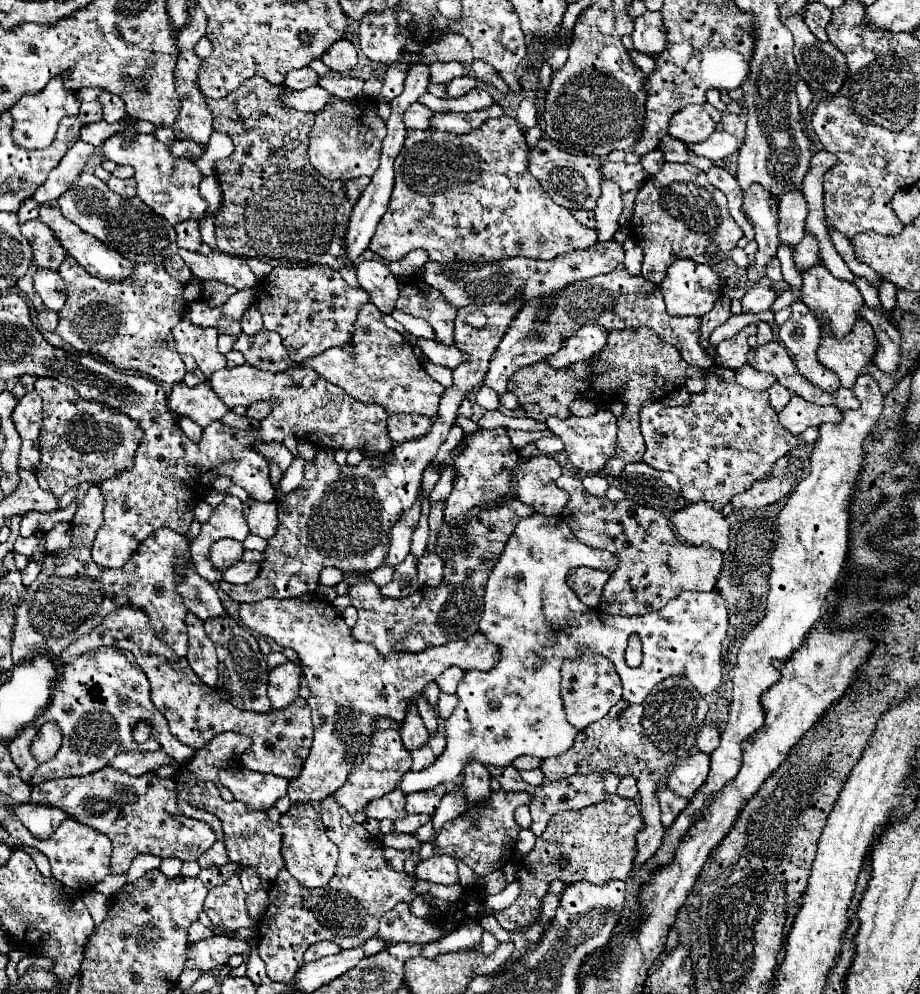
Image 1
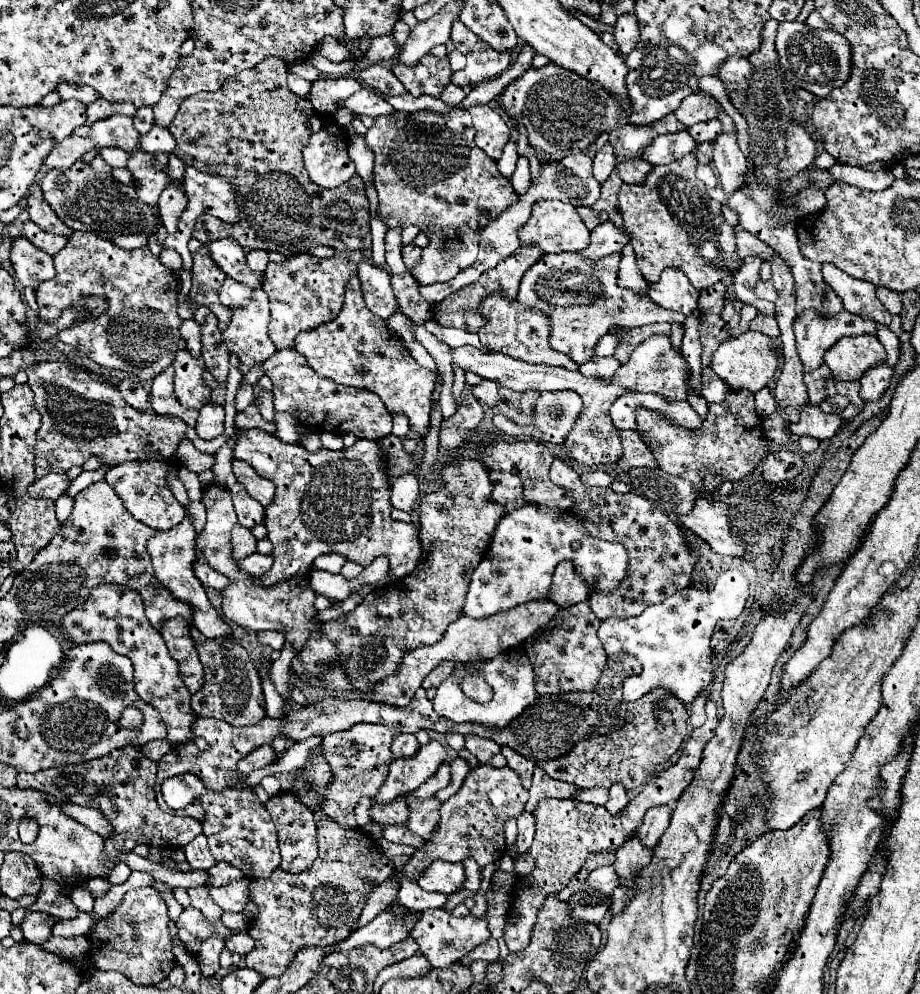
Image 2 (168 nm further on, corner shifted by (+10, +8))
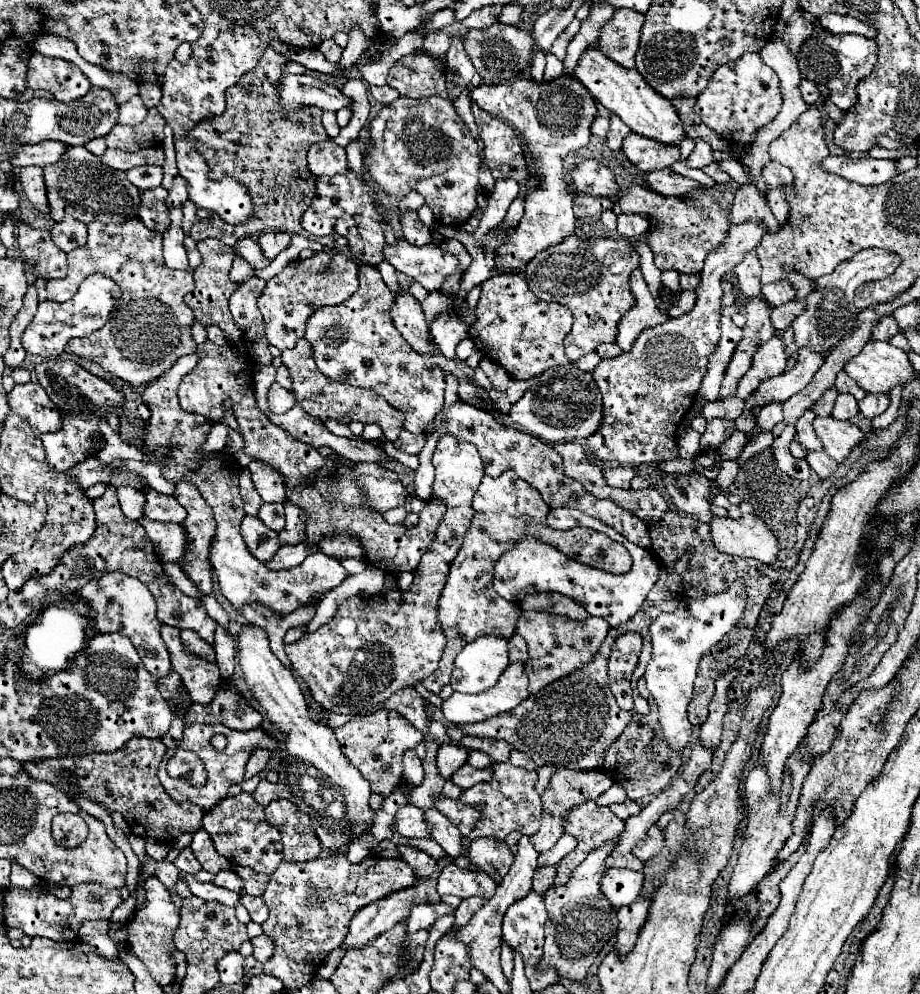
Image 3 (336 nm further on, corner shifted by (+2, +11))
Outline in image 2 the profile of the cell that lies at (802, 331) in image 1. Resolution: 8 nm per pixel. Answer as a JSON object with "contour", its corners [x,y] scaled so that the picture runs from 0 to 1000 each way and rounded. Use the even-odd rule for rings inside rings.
{"contour":[[[895,367],[888,373],[875,375],[875,387],[879,391],[879,405],[890,407],[892,403],[901,401],[908,397],[908,383],[903,379],[903,373],[899,367]]]}

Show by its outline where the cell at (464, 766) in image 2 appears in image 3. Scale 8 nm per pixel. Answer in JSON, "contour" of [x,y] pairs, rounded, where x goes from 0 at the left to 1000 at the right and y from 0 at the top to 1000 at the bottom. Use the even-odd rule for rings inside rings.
{"contour":[[[510,755],[510,765],[508,769],[516,771],[516,773],[529,773],[536,769],[536,765],[532,761],[527,761],[525,757],[518,757],[518,755]]]}

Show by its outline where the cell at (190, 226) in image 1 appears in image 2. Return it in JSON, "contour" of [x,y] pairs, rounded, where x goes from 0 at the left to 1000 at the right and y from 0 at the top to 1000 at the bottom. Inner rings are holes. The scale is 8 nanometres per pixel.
{"contour":[[[186,184],[175,194],[173,212],[175,212],[175,220],[177,220],[182,234],[192,232],[192,220],[195,220],[197,212],[201,212],[201,204],[203,204],[203,194],[201,194],[197,184]]]}

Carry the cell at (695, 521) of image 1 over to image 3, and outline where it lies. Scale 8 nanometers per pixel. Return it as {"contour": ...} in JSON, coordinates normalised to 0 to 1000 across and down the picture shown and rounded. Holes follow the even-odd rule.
{"contour":[[[813,505],[804,506],[803,512],[808,515],[803,523],[797,523],[795,519],[788,519],[788,521],[775,519],[773,521],[771,531],[773,531],[773,541],[775,541],[777,551],[782,555],[788,555],[788,557],[821,561],[821,563],[827,563],[830,567],[840,568],[845,563],[847,547],[845,541],[836,533],[836,529],[832,526],[836,523],[836,515],[818,513],[818,510]],[[832,547],[834,547],[834,551],[832,551]]]}

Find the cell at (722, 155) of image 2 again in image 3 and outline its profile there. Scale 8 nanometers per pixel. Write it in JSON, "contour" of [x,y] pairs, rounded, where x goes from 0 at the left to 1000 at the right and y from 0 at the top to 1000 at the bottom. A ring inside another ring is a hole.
{"contour":[[[808,167],[808,173],[812,175],[814,183],[799,191],[799,199],[795,205],[795,223],[803,225],[810,221],[827,221],[834,227],[834,231],[847,231],[847,223],[842,221],[836,209],[834,197],[823,189],[816,171]]]}

